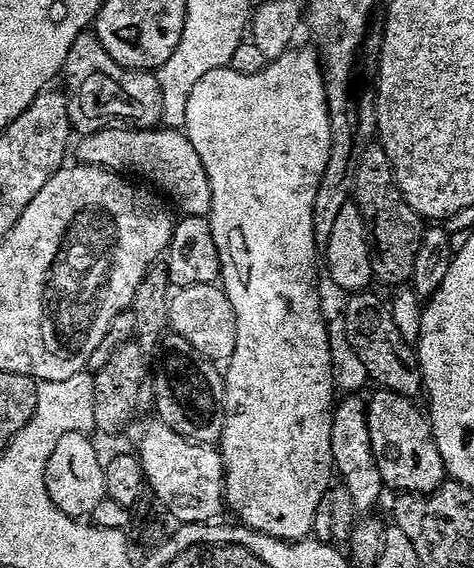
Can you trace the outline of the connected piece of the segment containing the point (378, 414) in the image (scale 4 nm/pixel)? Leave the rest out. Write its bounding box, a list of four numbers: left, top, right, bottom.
[366,388,445,494]

